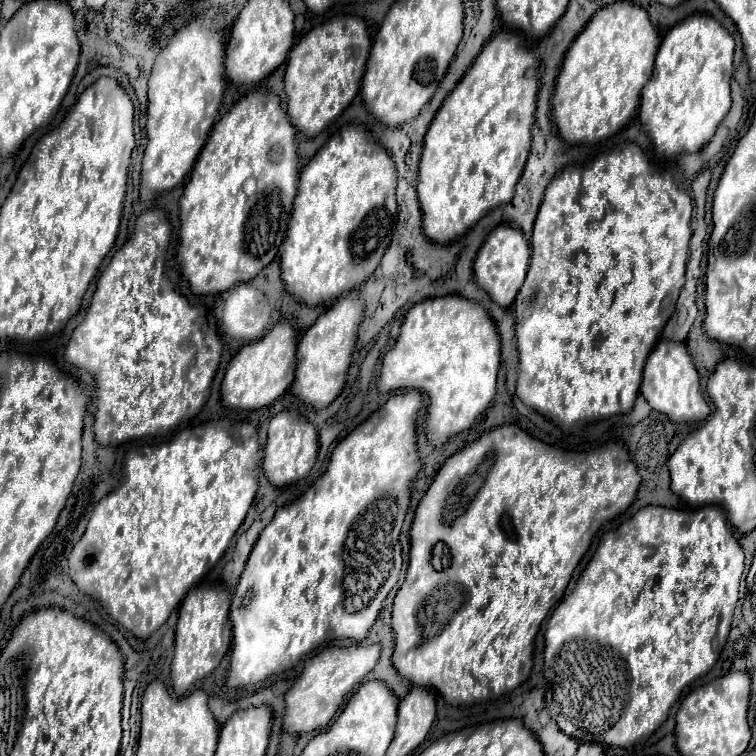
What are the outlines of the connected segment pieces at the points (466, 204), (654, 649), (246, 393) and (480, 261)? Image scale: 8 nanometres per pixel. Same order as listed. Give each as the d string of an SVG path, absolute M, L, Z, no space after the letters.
M502 31L490 39L474 65L464 73L456 89L444 99L440 111L432 119L418 169L418 201L422 209L424 235L432 243L450 243L472 229L488 211L510 203L514 187L522 175L528 145L532 139L532 123L538 97L538 61L526 41L518 33Z
M646 505L632 519L622 523L620 529L610 531L602 537L596 553L592 555L588 567L582 571L572 595L562 601L552 613L546 625L546 649L544 649L544 677L548 681L546 691L546 709L552 719L566 735L574 737L580 743L604 743L606 747L632 747L636 741L650 737L670 713L670 707L680 697L682 689L700 675L706 675L712 665L718 661L720 651L728 639L730 623L734 617L736 601L738 601L738 585L744 571L744 551L734 537L734 531L728 523L728 517L722 507L704 505L692 509L670 509Z
M278 321L268 335L244 345L228 363L220 387L222 405L228 409L262 409L286 393L296 369L296 329L288 321Z
M498 225L478 251L478 257L474 261L474 277L476 277L476 283L500 307L510 307L516 299L520 285L524 283L528 263L530 263L530 243L524 239L522 231L510 225Z

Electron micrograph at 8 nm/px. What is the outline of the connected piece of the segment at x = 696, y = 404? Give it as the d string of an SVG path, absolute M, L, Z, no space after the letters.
M662 339L646 359L640 393L646 397L654 411L668 415L674 423L696 423L704 421L710 413L710 407L700 393L698 379L698 371L692 363L692 357L686 351L686 345Z

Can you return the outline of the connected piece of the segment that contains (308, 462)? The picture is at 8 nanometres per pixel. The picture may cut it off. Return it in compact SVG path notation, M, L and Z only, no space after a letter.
M282 411L276 417L272 417L268 425L268 439L264 447L262 469L266 479L274 487L286 487L304 479L314 467L316 455L318 455L318 433L310 421L296 415L294 411Z

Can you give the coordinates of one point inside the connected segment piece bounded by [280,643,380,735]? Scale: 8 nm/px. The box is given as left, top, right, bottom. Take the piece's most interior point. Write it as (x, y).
(311, 703)

